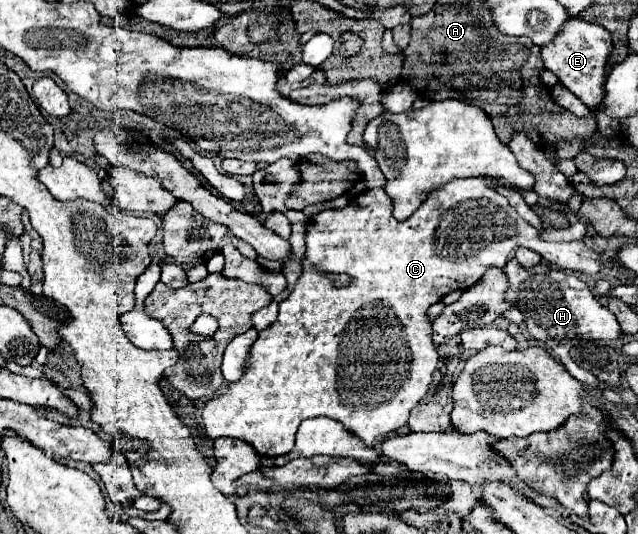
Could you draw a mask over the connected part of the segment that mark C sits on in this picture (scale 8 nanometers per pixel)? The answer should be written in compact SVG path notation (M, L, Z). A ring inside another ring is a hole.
M457 179L445 185L445 189L429 193L425 205L403 223L393 217L393 203L385 189L363 191L359 197L353 197L345 209L321 211L311 217L305 245L303 273L291 295L279 303L279 319L263 329L251 345L241 379L229 383L225 393L209 399L203 407L203 427L211 439L241 439L261 457L289 453L295 445L297 427L307 417L331 417L343 423L369 447L375 443L377 435L403 427L411 409L427 393L439 361L431 341L429 307L441 301L449 291L471 287L487 269L503 267L513 249L527 247L559 269L587 275L597 275L603 263L615 265L587 249L583 241L543 241L539 231L525 223L509 201L483 179ZM329 273L347 273L351 283L335 287Z

